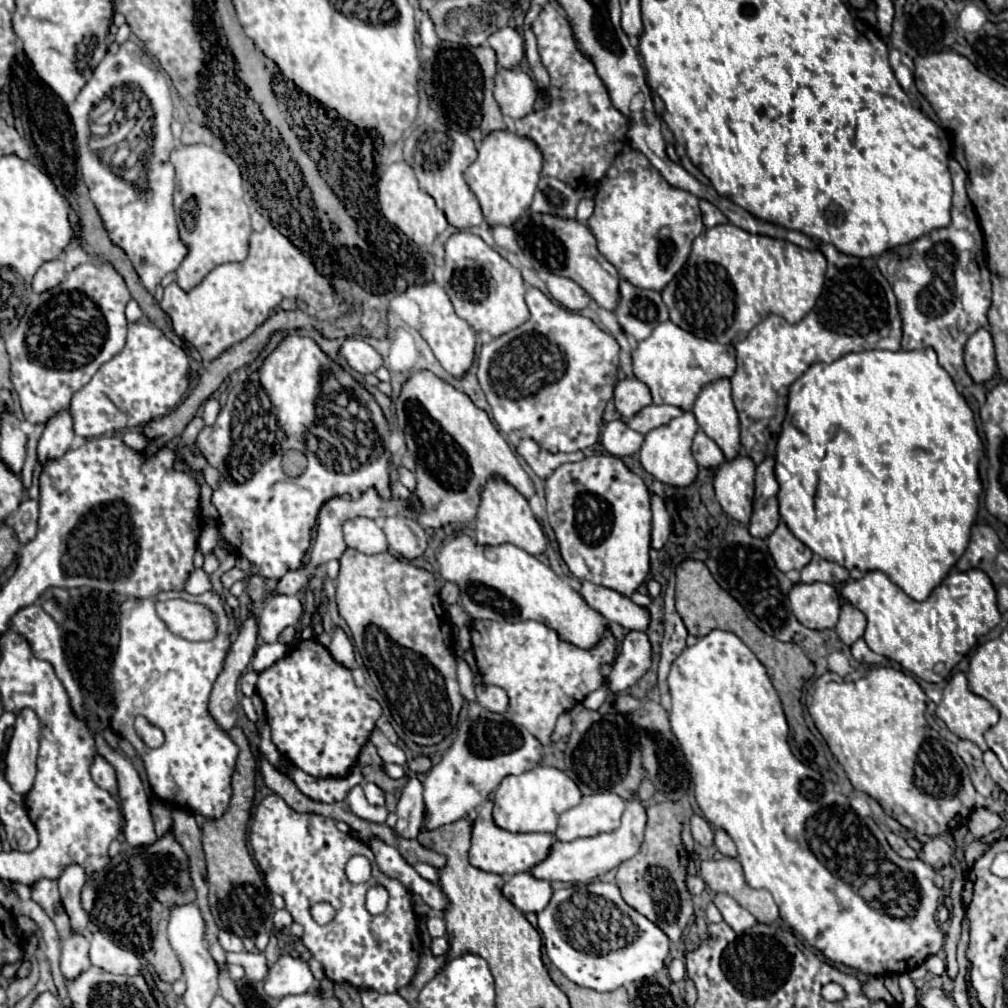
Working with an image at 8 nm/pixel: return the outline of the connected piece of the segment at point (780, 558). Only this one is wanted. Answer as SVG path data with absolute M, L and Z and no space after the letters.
M781 522L777 530L767 538L767 544L781 572L801 570L813 556L813 552L793 536L793 532L787 528L785 522Z

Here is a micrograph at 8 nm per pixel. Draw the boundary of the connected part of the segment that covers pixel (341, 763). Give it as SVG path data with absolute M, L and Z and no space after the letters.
M315 640L299 642L271 668L265 668L263 672L259 672L255 690L265 704L265 718L271 726L273 744L297 768L301 768L303 772L311 776L319 776L319 778L345 776L355 764L359 750L369 740L369 734L375 728L377 718L381 716L379 702L369 700L365 690L355 686L351 672L343 668L341 664L337 664L333 656L329 654L329 650Z

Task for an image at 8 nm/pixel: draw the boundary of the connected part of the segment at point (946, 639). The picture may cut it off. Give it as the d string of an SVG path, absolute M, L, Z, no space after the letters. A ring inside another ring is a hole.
M877 570L867 572L857 582L847 580L843 584L843 596L867 616L867 630L863 636L867 646L873 652L899 662L907 672L927 682L943 682L969 648L1001 622L995 588L991 578L981 570L953 570L923 602L909 598L885 572ZM949 610L955 618L949 616Z

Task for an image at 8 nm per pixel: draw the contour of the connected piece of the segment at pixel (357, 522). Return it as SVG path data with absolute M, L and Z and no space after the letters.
M353 518L345 522L343 534L347 546L363 554L381 554L387 550L387 538L371 518Z

